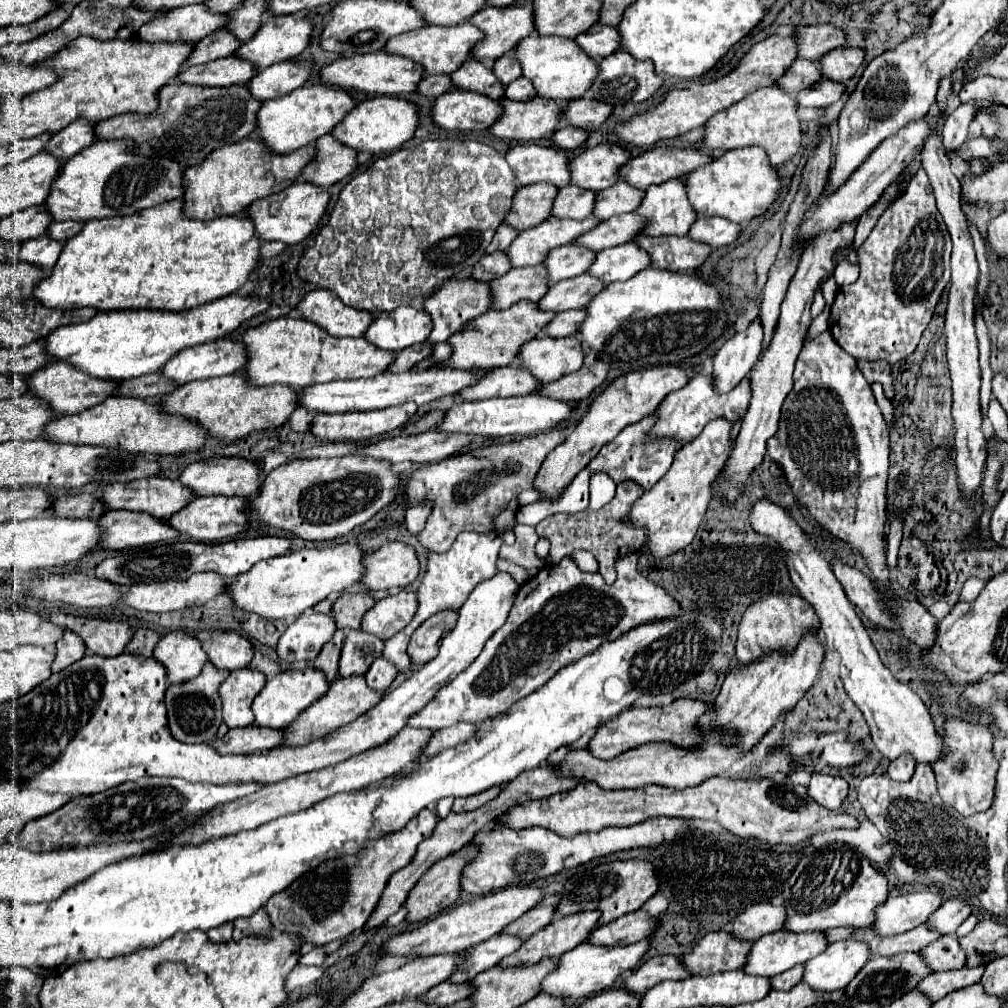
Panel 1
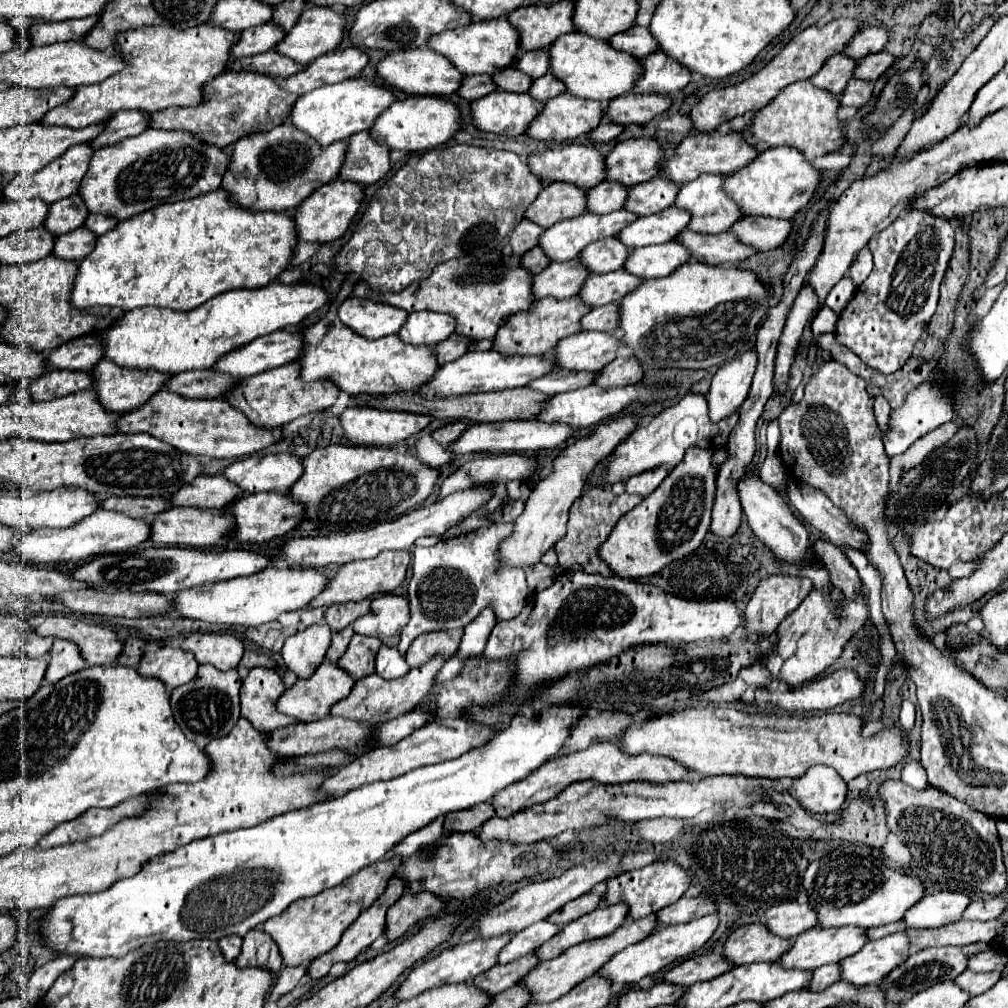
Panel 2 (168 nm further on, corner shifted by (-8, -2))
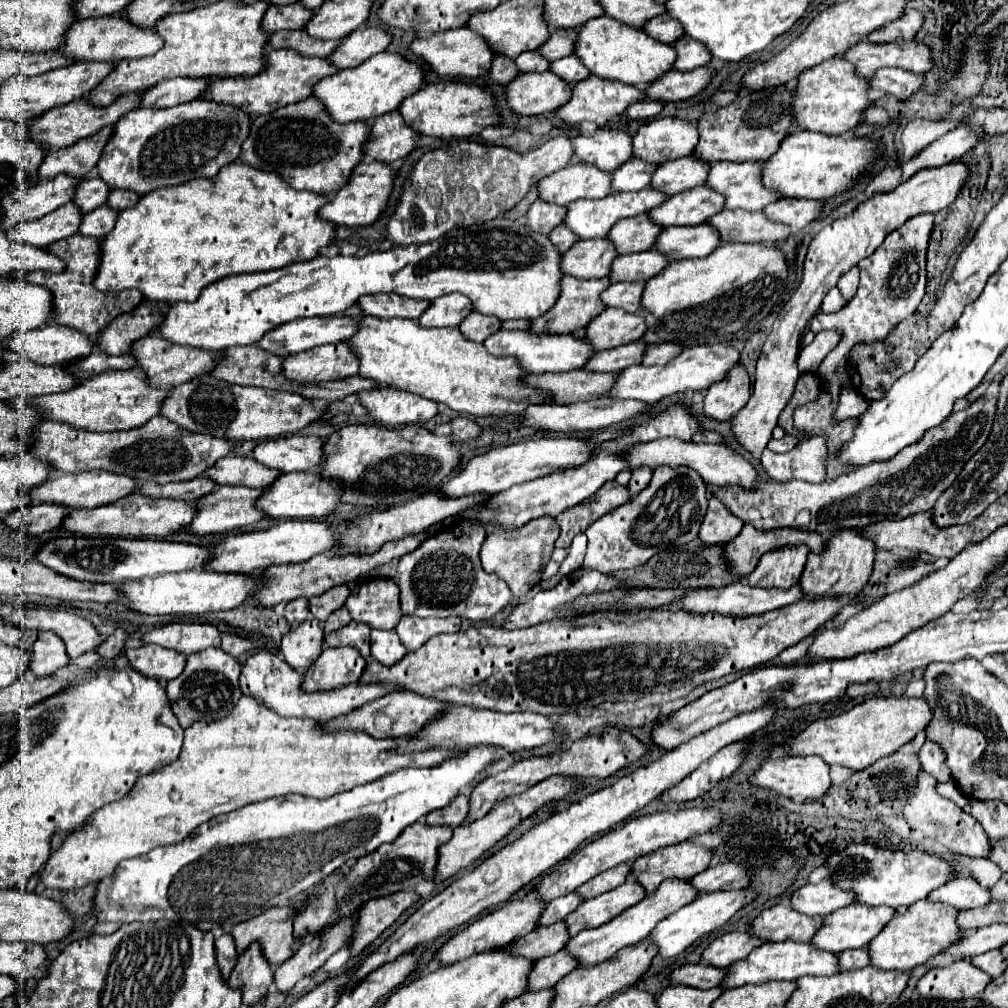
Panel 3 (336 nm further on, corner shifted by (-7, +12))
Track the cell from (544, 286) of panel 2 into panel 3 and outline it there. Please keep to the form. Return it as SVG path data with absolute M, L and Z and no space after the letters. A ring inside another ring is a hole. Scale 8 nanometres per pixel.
M581 239L567 253L563 253L563 271L565 275L579 279L609 277L615 257L615 245L609 239Z

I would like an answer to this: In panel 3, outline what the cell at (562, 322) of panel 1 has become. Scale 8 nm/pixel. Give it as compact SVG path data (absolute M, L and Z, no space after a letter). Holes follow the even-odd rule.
M621 281L613 283L609 289L601 293L601 299L607 307L621 307L629 313L641 311L641 295L643 295L643 281Z

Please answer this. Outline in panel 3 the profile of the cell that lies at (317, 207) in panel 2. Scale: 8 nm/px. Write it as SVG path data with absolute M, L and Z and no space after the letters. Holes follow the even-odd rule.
M381 161L371 163L359 163L349 179L349 185L345 185L333 199L329 199L327 205L323 205L321 217L327 221L333 221L337 226L363 227L373 225L381 213L385 211L385 205L389 201L389 195L393 191L393 181L397 177L397 171Z

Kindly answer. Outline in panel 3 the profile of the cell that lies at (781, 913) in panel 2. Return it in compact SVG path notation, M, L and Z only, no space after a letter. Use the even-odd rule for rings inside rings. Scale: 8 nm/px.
M821 881L815 885L807 883L791 897L791 905L809 917L825 917L841 907L853 905L855 901L857 897L853 891L845 891L831 881Z

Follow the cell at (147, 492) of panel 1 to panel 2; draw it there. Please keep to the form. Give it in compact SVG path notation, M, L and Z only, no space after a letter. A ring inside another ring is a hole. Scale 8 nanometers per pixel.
M200 475L196 477L192 483L184 485L180 491L176 491L174 495L170 495L170 503L172 507L196 507L196 509L220 509L224 507L224 503L232 503L232 499L236 495L240 495L242 491L236 491L222 475Z

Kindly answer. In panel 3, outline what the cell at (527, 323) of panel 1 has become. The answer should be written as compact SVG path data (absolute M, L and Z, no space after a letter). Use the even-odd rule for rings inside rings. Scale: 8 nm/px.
M565 275L561 281L561 295L557 299L557 305L551 307L543 317L531 321L531 329L539 333L539 329L555 329L555 333L573 333L579 329L585 329L593 317L597 317L605 305L601 301L601 293L611 285L609 277L605 279L577 279L573 275Z

